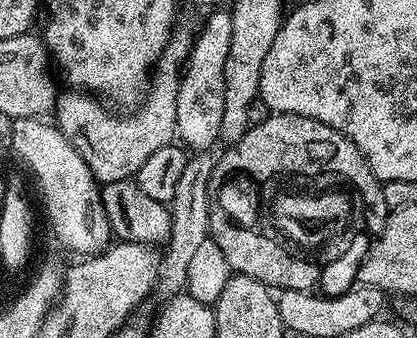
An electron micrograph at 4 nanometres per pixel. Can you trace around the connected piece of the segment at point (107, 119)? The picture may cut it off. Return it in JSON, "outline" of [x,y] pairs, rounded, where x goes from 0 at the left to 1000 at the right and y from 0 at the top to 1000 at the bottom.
{"outline":[[[434,74],[417,77],[391,157],[365,201],[353,266],[321,325],[331,325],[321,340],[259,340],[221,278],[192,263],[156,263],[139,278],[132,373],[146,402],[199,464],[199,476],[209,476],[235,544],[319,530],[343,476],[353,476],[353,464],[362,464],[372,441],[391,441],[391,429],[417,420],[424,393],[420,311],[429,287],[434,216],[453,172],[465,112],[460,89],[453,95]]]}

